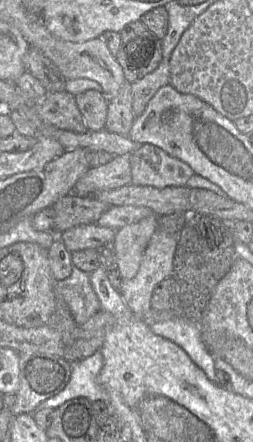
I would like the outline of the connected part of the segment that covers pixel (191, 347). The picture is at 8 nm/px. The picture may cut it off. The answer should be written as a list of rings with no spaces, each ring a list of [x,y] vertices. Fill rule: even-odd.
[[[175,317],[149,325],[155,335],[162,336],[181,347],[210,381],[222,387],[215,375],[216,358],[201,339],[200,325],[184,317]]]

